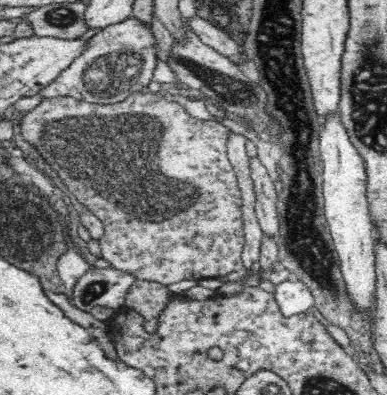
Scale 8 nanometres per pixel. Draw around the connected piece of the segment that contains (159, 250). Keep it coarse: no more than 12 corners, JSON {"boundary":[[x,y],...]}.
{"boundary":[[144,90],[42,99],[32,144],[166,286],[242,269],[234,134]]}

